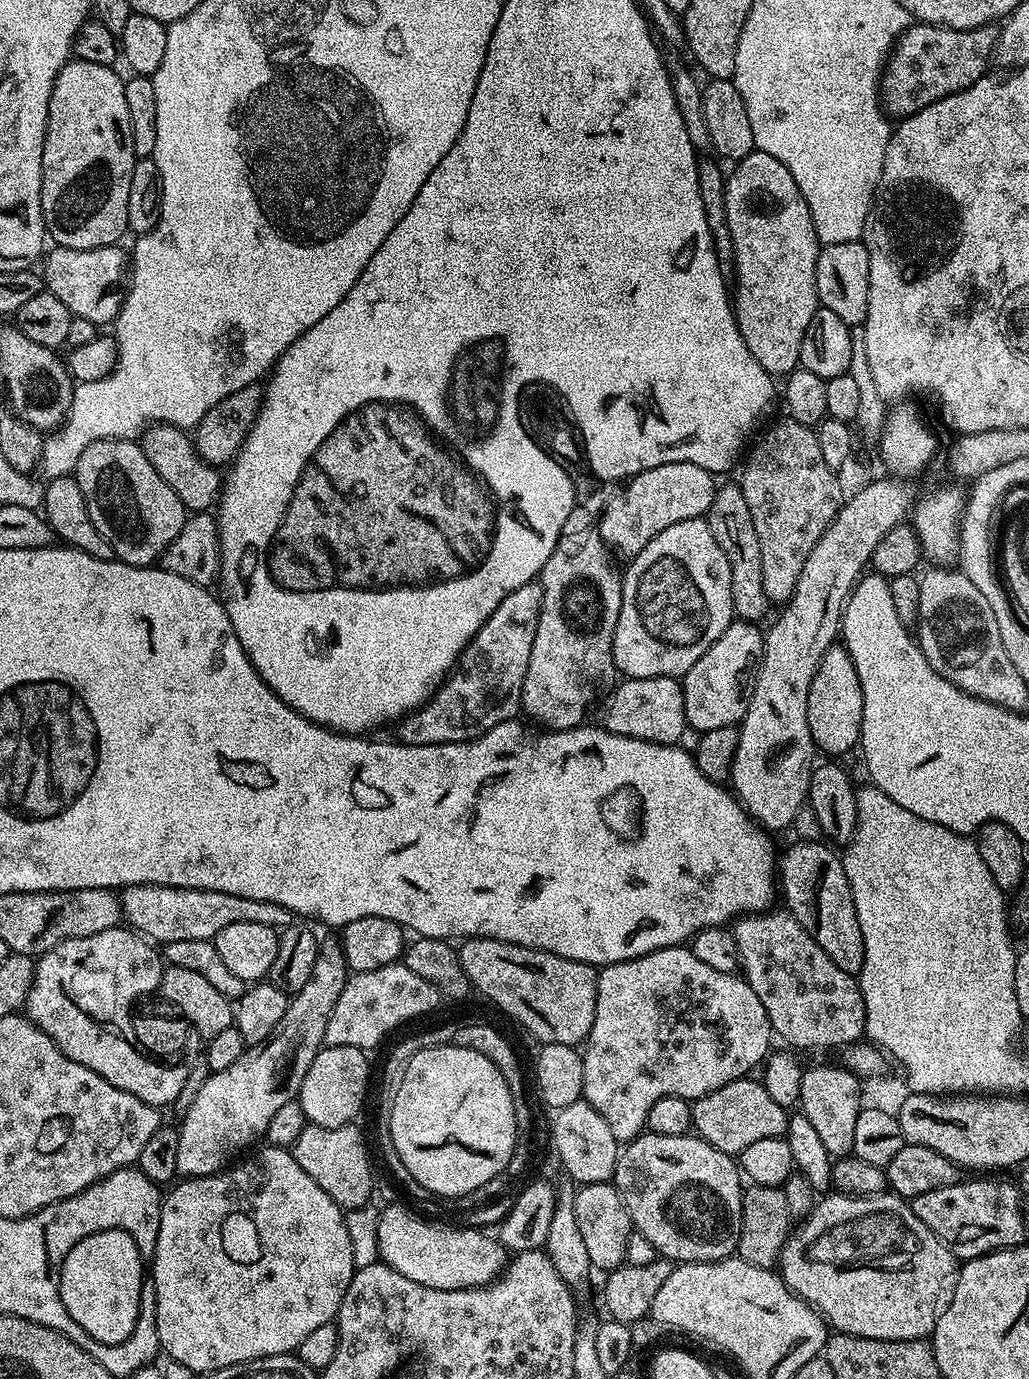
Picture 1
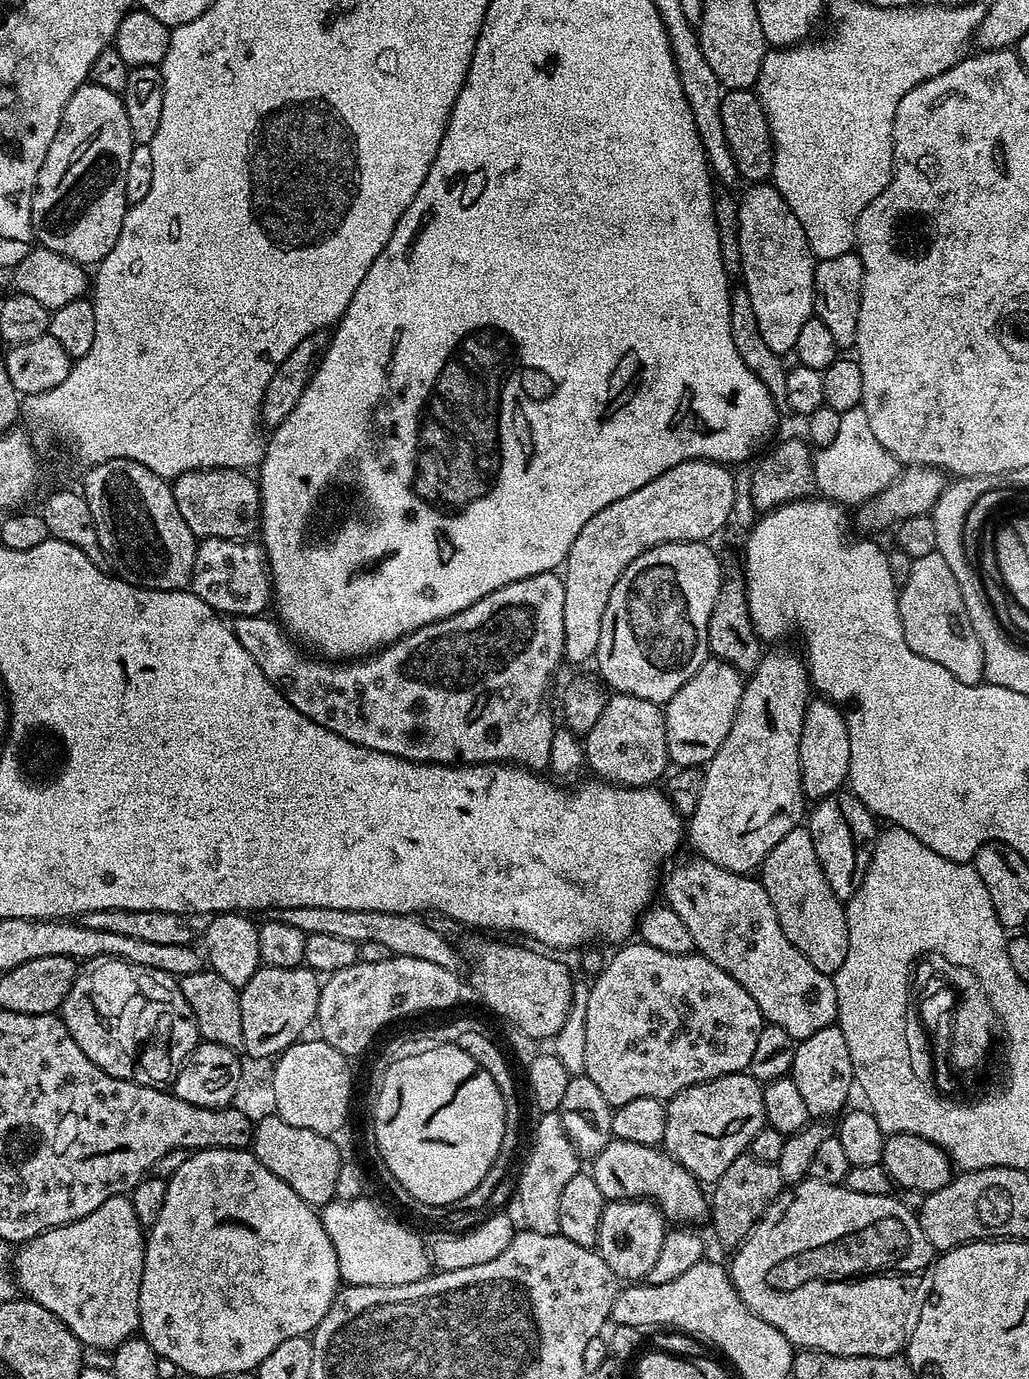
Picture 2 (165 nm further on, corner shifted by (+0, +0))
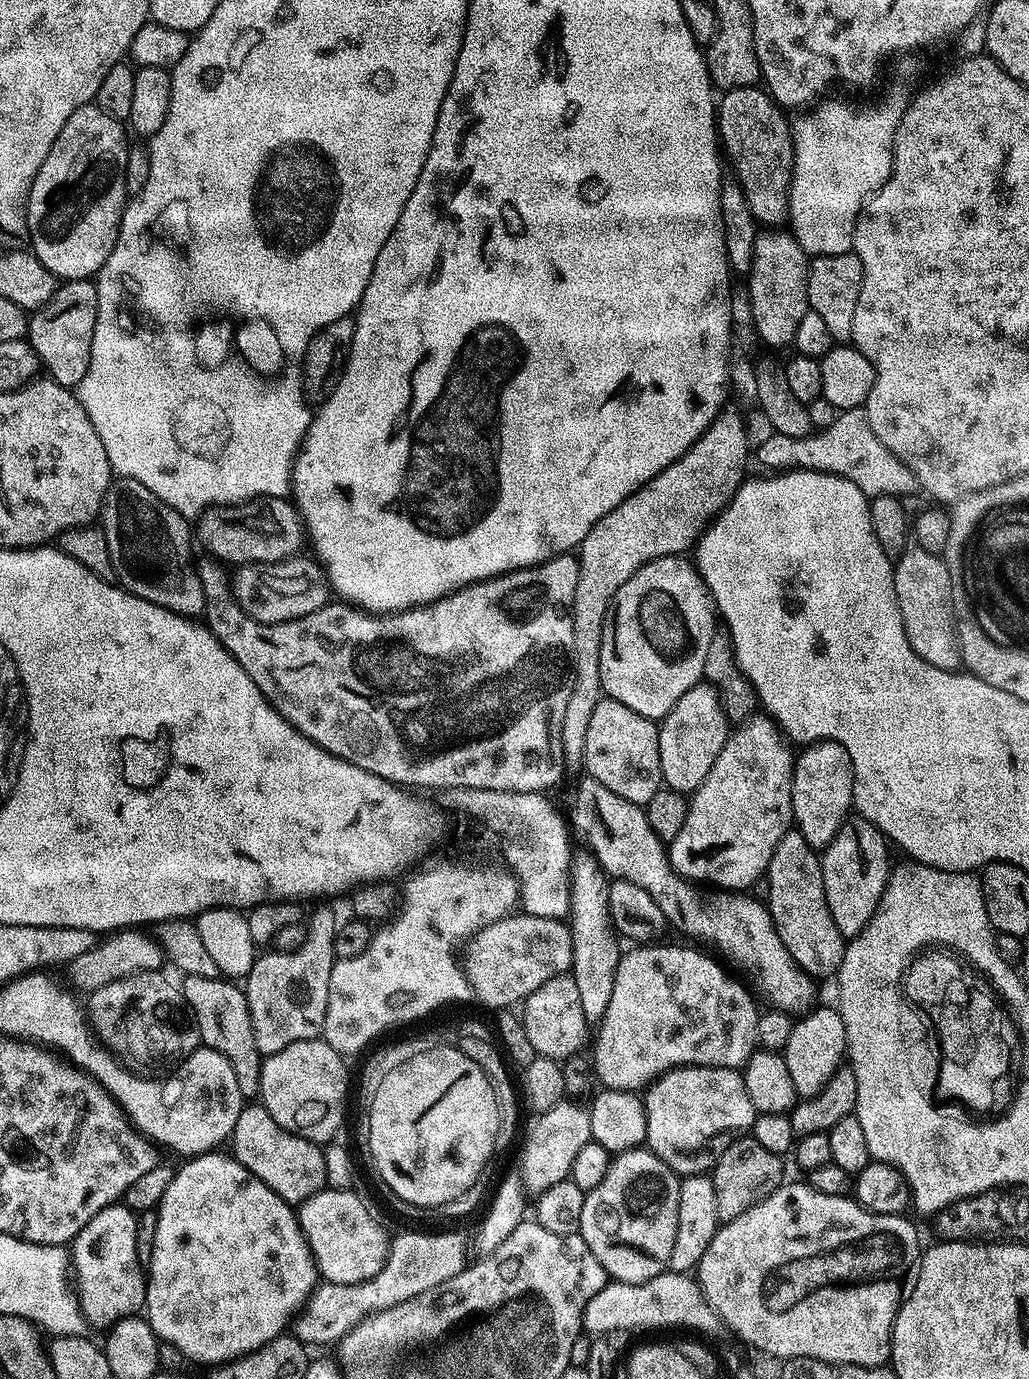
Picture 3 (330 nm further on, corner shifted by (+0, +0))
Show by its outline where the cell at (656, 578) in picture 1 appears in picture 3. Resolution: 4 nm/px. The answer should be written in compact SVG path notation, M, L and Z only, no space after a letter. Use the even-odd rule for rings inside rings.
M683 555L663 556L639 568L622 586L622 590L618 590L616 599L612 602L611 613L608 619L604 621L604 633L602 634L602 646L600 647L600 686L603 695L607 699L617 700L622 706L628 706L630 710L634 710L638 714L657 722L664 719L664 715L686 694L686 690L690 690L704 680L706 654L710 651L710 642L718 634L718 613L713 605L712 596L704 584L704 579L696 571L693 561L684 559L688 558Z

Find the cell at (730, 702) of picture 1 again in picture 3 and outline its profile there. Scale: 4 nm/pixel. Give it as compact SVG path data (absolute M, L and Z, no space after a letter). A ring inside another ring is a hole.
M701 682L686 690L686 694L659 721L658 727L663 783L679 794L698 791L730 735L730 721L724 717L724 708L720 705L720 696L715 688Z

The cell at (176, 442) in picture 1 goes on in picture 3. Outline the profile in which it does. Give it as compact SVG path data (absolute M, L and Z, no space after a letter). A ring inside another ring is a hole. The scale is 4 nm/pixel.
M261 498L250 500L246 504L237 504L226 508L210 510L199 519L198 540L204 543L205 553L211 554L215 559L225 565L232 564L264 564L260 566L276 566L279 560L288 560L304 544L306 529L304 518L300 509L288 498Z

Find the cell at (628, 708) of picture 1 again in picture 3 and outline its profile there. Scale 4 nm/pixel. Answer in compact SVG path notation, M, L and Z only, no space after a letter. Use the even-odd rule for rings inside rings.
M601 698L590 714L590 727L586 730L583 771L594 777L602 786L606 786L606 790L613 792L618 798L631 804L646 806L650 798L654 798L654 794L662 787L662 766L658 754L659 737L657 721L630 710L628 706L622 706L617 700Z

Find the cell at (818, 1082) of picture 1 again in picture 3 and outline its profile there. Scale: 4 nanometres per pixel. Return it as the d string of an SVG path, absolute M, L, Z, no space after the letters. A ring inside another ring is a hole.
M813 1007L793 1023L790 1038L782 1049L786 1070L790 1070L790 1079L800 1098L818 1094L818 1090L822 1090L822 1086L826 1086L826 1082L830 1082L830 1078L840 1069L848 1050L846 1026L839 1011L835 1007L820 1007Z

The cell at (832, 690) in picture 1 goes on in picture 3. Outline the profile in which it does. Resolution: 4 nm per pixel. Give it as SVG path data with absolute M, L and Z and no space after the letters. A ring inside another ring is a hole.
M823 740L809 745L804 752L795 757L792 769L792 819L795 831L806 838L811 848L823 850L836 837L845 820L853 811L852 803L852 763L850 754L836 740Z

